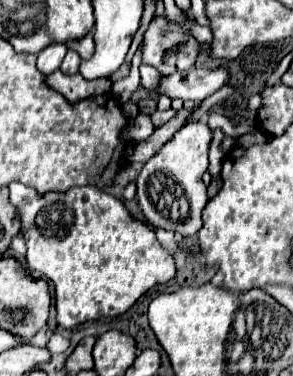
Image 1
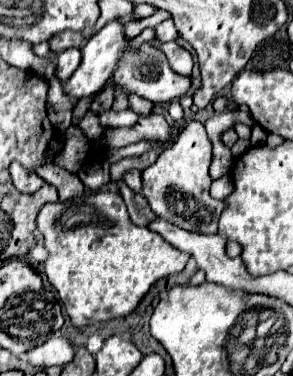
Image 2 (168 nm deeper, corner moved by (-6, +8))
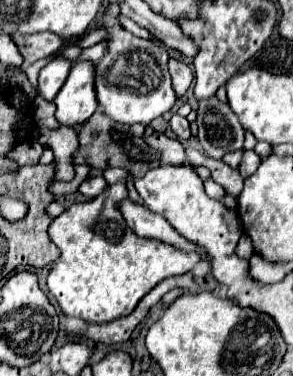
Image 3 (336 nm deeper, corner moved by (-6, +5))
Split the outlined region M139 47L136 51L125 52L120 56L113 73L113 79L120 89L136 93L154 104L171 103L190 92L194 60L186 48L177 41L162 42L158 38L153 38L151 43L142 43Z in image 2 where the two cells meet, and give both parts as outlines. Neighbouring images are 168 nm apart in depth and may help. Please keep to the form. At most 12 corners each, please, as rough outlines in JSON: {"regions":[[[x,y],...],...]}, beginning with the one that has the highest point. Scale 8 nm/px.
{"regions":[[[151,40],[170,68],[190,76],[193,57],[177,41]],[[142,43],[122,53],[116,85],[151,103],[171,103],[192,88],[164,53]]]}

